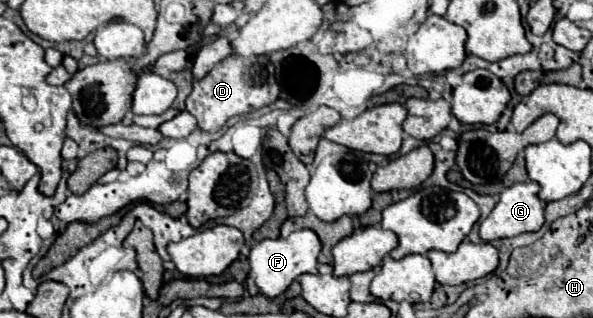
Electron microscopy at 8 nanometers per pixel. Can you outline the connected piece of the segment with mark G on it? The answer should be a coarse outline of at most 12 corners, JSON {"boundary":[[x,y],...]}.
{"boundary":[[532,180],[504,188],[480,224],[492,242],[540,230],[544,202]]}

